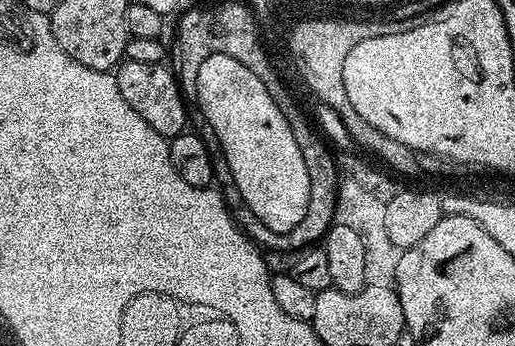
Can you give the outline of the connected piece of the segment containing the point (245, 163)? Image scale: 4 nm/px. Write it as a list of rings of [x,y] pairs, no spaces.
[[[216,54],[207,56],[203,64],[199,64],[197,92],[195,101],[200,117],[207,120],[212,137],[217,137],[221,150],[225,153],[227,173],[235,184],[237,197],[261,221],[264,229],[282,234],[291,232],[303,220],[307,212],[307,204],[311,200],[311,188],[315,178],[309,175],[310,164],[303,152],[299,152],[299,144],[295,144],[295,132],[291,124],[279,112],[279,104],[271,100],[271,92],[265,87],[266,79],[261,74],[251,72],[247,64],[239,64],[239,60],[231,60],[231,56]]]

